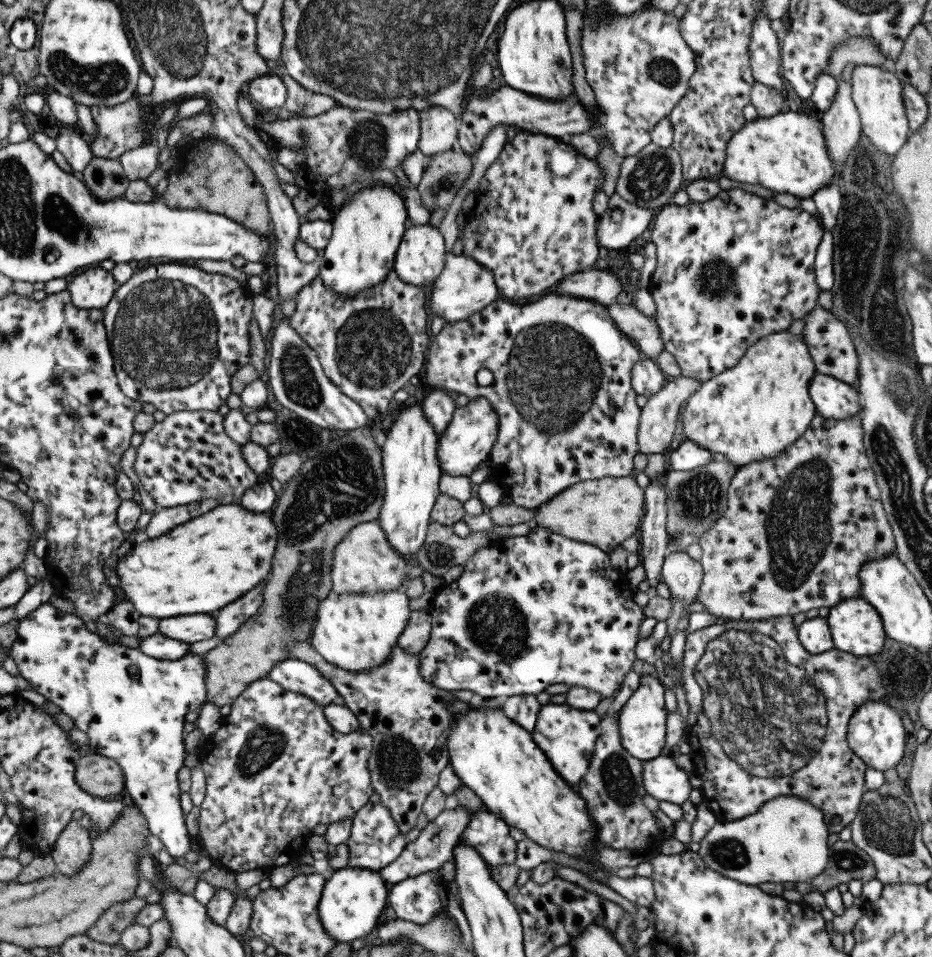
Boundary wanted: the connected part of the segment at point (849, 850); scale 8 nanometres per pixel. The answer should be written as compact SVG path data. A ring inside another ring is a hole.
M839 839L830 846L828 867L815 876L810 884L812 890L817 890L823 895L828 889L844 882L854 879L866 882L874 878L876 878L876 866L868 856L868 852L858 848L852 840Z

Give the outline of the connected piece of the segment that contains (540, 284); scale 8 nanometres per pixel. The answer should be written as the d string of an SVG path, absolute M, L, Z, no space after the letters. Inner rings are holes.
M520 131L512 142L504 145L498 158L488 167L484 176L478 182L475 190L476 206L469 214L469 222L459 230L459 238L464 244L463 256L480 262L486 269L491 270L494 275L499 294L507 298L532 298L542 294L546 288L554 286L556 280L570 276L577 272L595 268L599 256L599 243L596 238L596 221L598 217L593 209L594 193L604 186L604 174L602 168L595 159L586 158L578 154L565 139L546 134L532 134L532 132Z

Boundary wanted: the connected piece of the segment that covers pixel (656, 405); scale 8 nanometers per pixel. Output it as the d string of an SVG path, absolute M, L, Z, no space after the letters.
M678 376L674 381L668 382L660 391L648 397L648 402L641 408L639 427L637 430L638 448L641 454L667 454L668 446L676 434L676 420L678 420L678 410L687 398L702 385L702 382L686 376Z

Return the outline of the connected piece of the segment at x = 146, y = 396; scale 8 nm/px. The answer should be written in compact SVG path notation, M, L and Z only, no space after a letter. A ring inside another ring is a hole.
M176 262L150 266L136 270L128 282L120 285L114 293L114 298L106 305L104 310L104 324L107 332L108 344L114 356L114 370L122 392L132 400L141 403L150 403L156 410L164 414L174 414L182 411L212 410L218 411L231 393L230 384L232 376L242 366L250 364L250 320L253 316L252 292L246 284L240 283L238 279L228 277L221 273L208 273L197 266L188 266Z

